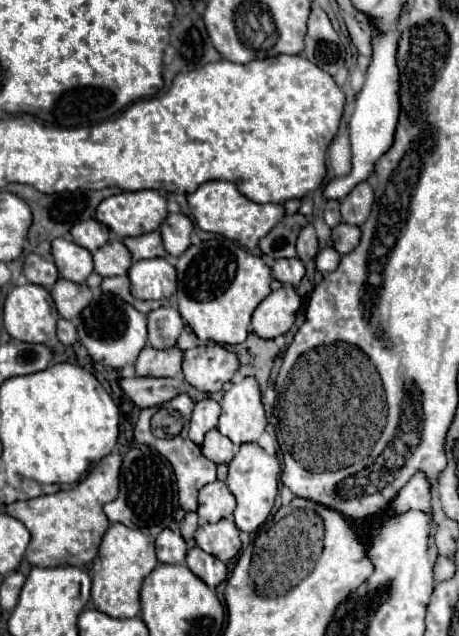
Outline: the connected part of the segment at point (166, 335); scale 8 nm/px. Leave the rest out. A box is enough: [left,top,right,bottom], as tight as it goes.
[148,306,182,348]

